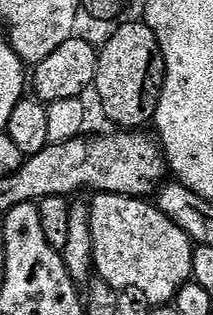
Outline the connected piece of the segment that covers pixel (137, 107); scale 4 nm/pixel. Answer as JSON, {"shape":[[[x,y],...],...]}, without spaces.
{"shape":[[[129,21],[117,28],[100,48],[93,84],[103,115],[119,129],[143,129],[154,120],[164,81],[164,61],[156,34],[145,21]]]}

